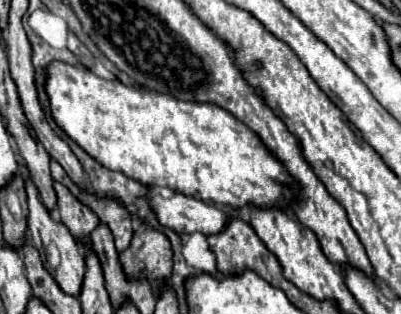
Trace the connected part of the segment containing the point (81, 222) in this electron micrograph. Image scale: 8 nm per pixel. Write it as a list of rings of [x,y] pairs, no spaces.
[[[53,182],[53,188],[57,194],[57,210],[59,210],[61,222],[71,230],[71,234],[83,246],[89,240],[91,230],[97,228],[99,218],[95,218],[95,212],[89,206],[85,206],[83,202],[79,202],[69,192],[69,188],[65,188],[61,182]]]

